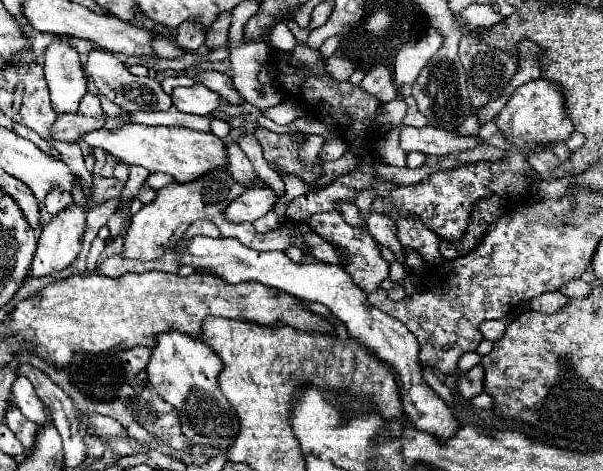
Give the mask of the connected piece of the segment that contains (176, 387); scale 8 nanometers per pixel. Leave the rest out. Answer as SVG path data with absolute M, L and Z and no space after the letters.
M169 330L155 336L149 364L145 368L147 382L159 392L159 396L177 408L183 434L195 444L211 448L229 448L239 432L239 420L235 410L227 404L217 388L217 374L221 372L221 360L211 348L183 332Z

